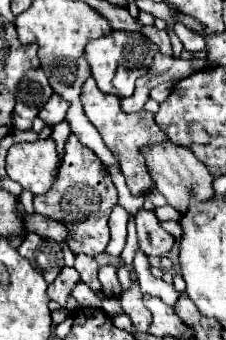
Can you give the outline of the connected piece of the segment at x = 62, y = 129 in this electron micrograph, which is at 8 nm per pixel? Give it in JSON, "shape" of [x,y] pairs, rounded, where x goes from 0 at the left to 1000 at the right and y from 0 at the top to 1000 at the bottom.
{"shape":[[[283,350],[274,359],[230,371],[230,385],[235,388],[230,388],[226,406],[235,406],[235,412],[248,421],[252,444],[265,459],[265,476],[274,476],[288,421],[292,421],[296,406],[314,394],[310,371],[296,353]]]}

